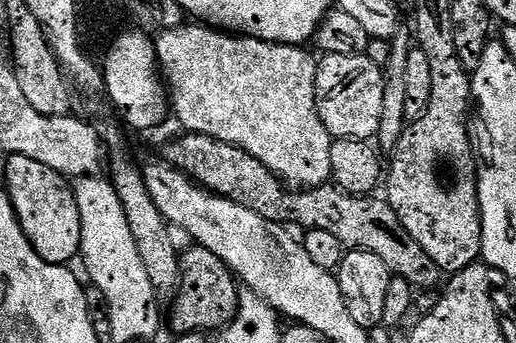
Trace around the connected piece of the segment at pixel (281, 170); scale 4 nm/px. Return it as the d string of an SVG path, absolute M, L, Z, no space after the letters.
M186 24L175 29L162 31L156 37L157 62L162 70L162 77L167 85L167 93L171 99L171 110L179 121L185 125L184 129L190 134L206 134L212 138L223 140L227 144L235 144L243 148L243 152L251 152L259 164L266 166L272 174L276 174L282 182L293 188L312 188L326 185L332 179L331 148L335 139L323 128L323 120L319 120L319 112L315 104L315 76L317 75L316 57L312 57L304 47L279 45L277 42L260 41L257 38L228 34L207 27L203 24Z

